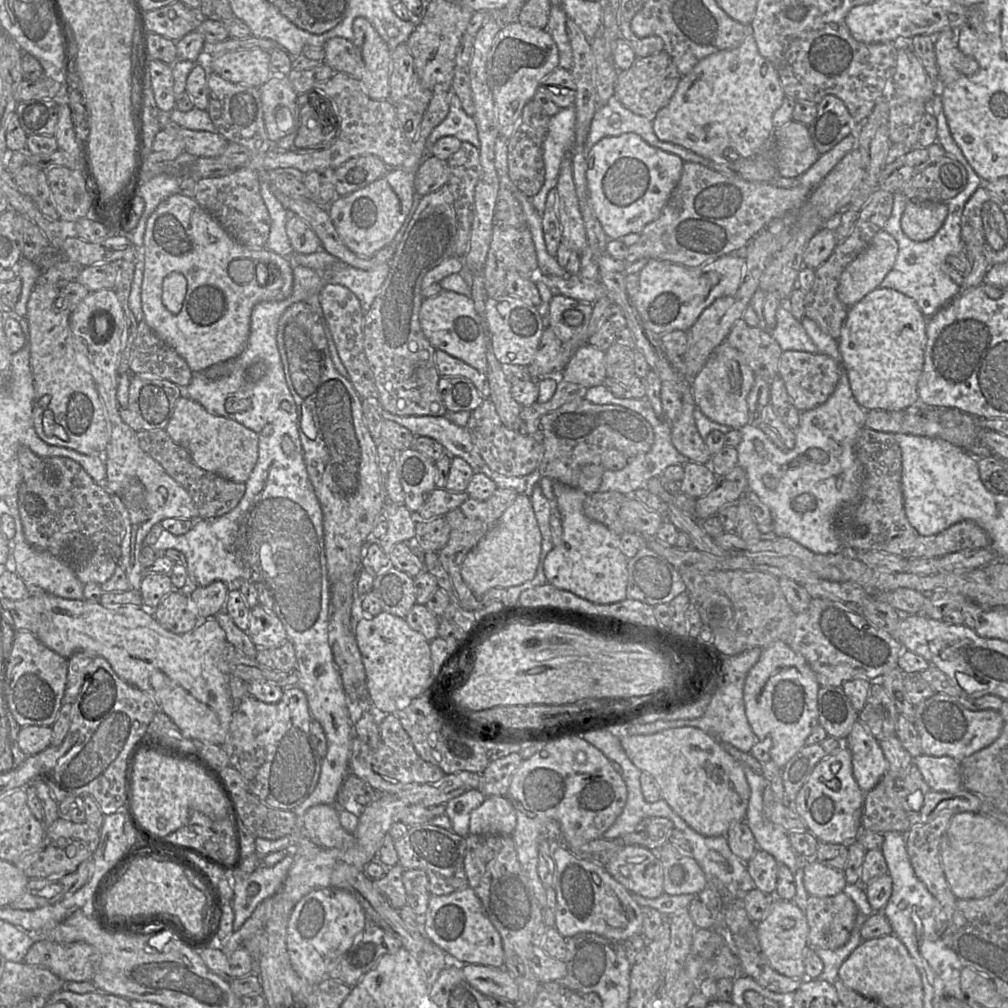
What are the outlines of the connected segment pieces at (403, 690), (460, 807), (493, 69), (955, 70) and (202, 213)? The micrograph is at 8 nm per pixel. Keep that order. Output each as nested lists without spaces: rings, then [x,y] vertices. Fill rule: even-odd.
[[[382,611],[374,617],[357,617],[353,627],[366,674],[370,708],[377,715],[395,714],[413,699],[435,692],[430,641],[413,630],[404,618]]]
[[[478,789],[469,790],[448,801],[445,814],[434,817],[432,823],[466,837],[469,835],[470,812],[485,799],[486,796]]]
[[[519,21],[502,25],[487,59],[487,77],[496,106],[500,135],[506,138],[515,129],[524,106],[533,99],[542,81],[558,67],[558,48],[546,31]]]
[[[945,29],[936,34],[934,49],[938,65],[938,79],[947,84],[963,75],[971,75],[978,69],[978,63],[971,56],[963,54],[954,37],[954,29]]]
[[[174,194],[159,204],[155,211],[150,215],[146,222],[145,234],[143,239],[144,253],[144,272],[141,285],[141,304],[143,309],[143,320],[167,345],[172,347],[187,362],[193,372],[201,372],[212,365],[233,359],[239,356],[245,349],[245,345],[250,333],[251,313],[255,305],[263,301],[281,301],[290,296],[293,285],[292,263],[289,257],[284,257],[265,247],[252,248],[236,242],[222,227],[203,209],[199,203],[191,197],[181,194]],[[257,264],[278,264],[282,272],[283,285],[266,282],[266,285],[260,284],[257,280]]]

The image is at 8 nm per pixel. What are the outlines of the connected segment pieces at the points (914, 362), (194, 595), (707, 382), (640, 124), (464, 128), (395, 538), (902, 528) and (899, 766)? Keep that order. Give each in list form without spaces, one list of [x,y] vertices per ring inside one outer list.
[[[878,287],[849,307],[837,341],[842,368],[847,373],[856,401],[865,411],[906,410],[919,402],[918,381],[924,363],[927,320],[914,299],[891,288]]]
[[[214,581],[207,586],[196,587],[189,597],[199,617],[209,619],[224,611],[228,592],[229,585],[226,582]]]
[[[725,340],[717,345],[700,372],[690,380],[696,407],[710,420],[733,429],[748,423],[747,396],[755,381],[755,375],[743,354]]]
[[[615,97],[610,98],[604,105],[600,106],[593,116],[584,143],[585,159],[587,160],[587,154],[591,147],[600,139],[607,136],[618,136],[623,133],[635,133],[649,145],[675,154],[684,162],[699,163],[715,171],[710,159],[699,156],[682,146],[659,140],[654,133],[651,120],[633,113]]]
[[[453,92],[450,93],[447,117],[432,130],[426,140],[426,156],[431,154],[431,148],[438,139],[449,135],[479,147],[476,123],[473,117],[464,111],[460,99]]]
[[[387,501],[383,516],[387,521],[387,532],[377,542],[386,554],[389,554],[397,543],[413,542],[418,519],[404,504]]]
[[[863,427],[857,434],[855,454],[862,465],[862,482],[859,500],[843,505],[836,513],[838,537],[845,549],[881,551],[907,558],[939,558],[963,549],[990,546],[985,529],[971,520],[957,522],[942,532],[924,536],[910,524],[904,510],[902,477],[902,452],[894,433],[879,432]]]
[[[896,736],[880,740],[879,745],[888,763],[888,770],[880,782],[872,790],[865,793],[862,830],[881,833],[888,831],[905,833],[911,827],[911,817],[915,814],[915,810],[909,805],[909,797],[920,790],[911,779],[909,766],[913,764],[913,758]]]

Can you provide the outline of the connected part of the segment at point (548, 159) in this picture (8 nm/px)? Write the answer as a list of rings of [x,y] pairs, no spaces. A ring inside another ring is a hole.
[[[575,106],[561,108],[550,116],[547,134],[542,143],[545,180],[540,190],[530,197],[533,207],[542,214],[547,194],[555,188],[562,162],[576,143]]]

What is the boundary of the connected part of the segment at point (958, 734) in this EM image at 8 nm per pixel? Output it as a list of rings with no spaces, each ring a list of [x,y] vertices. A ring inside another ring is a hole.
[[[939,692],[914,705],[912,723],[920,737],[922,754],[950,756],[958,762],[994,742],[1003,728],[998,711],[970,710],[956,698]]]

